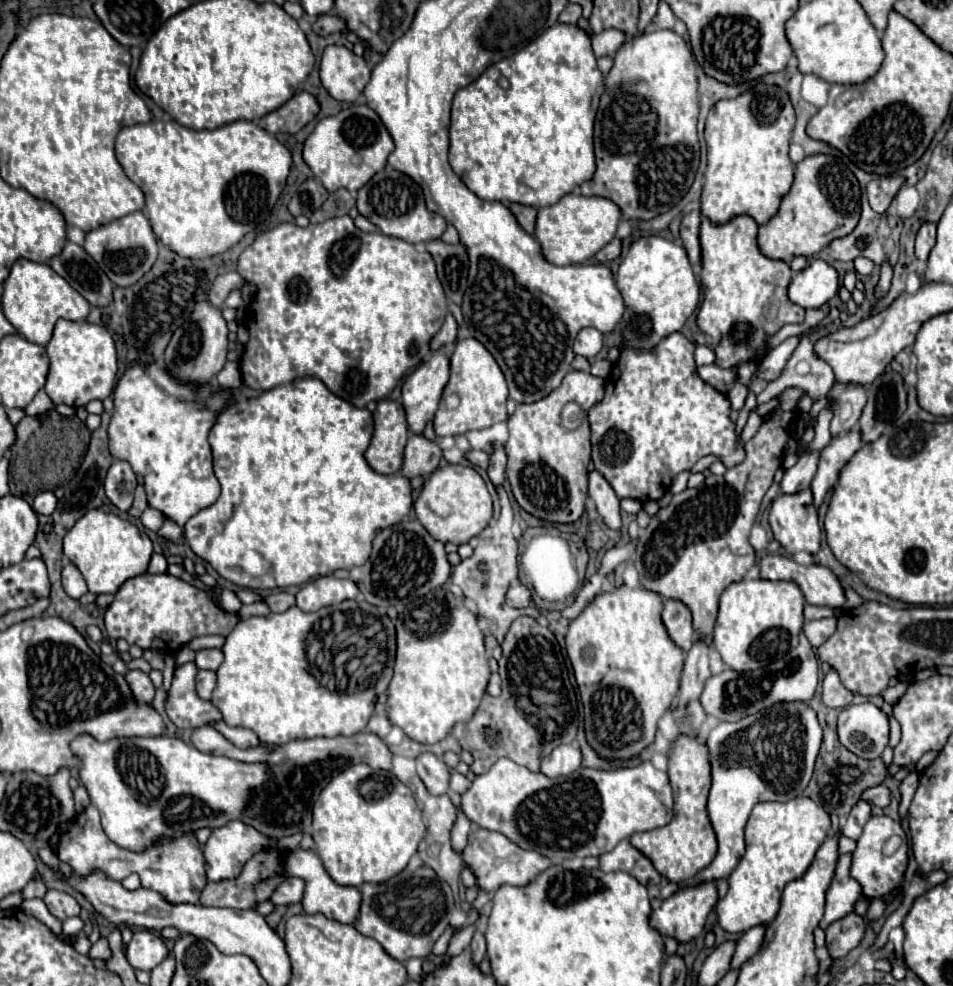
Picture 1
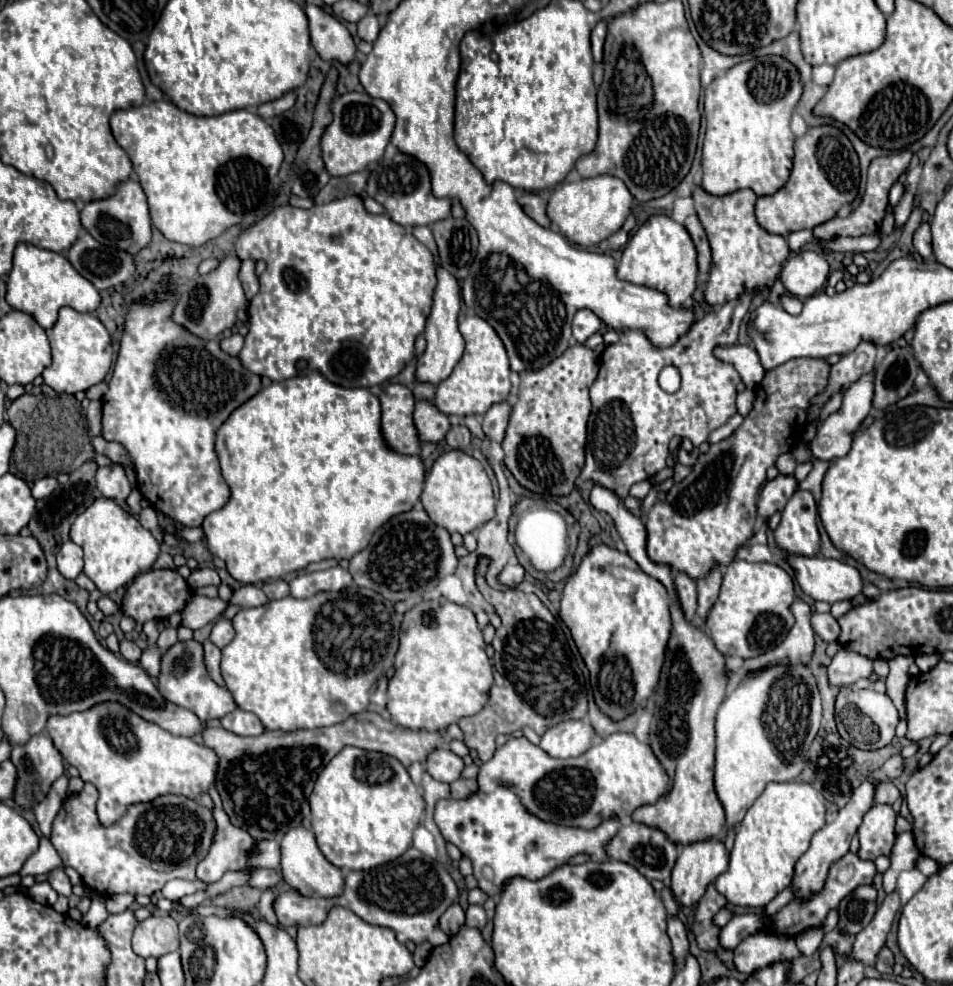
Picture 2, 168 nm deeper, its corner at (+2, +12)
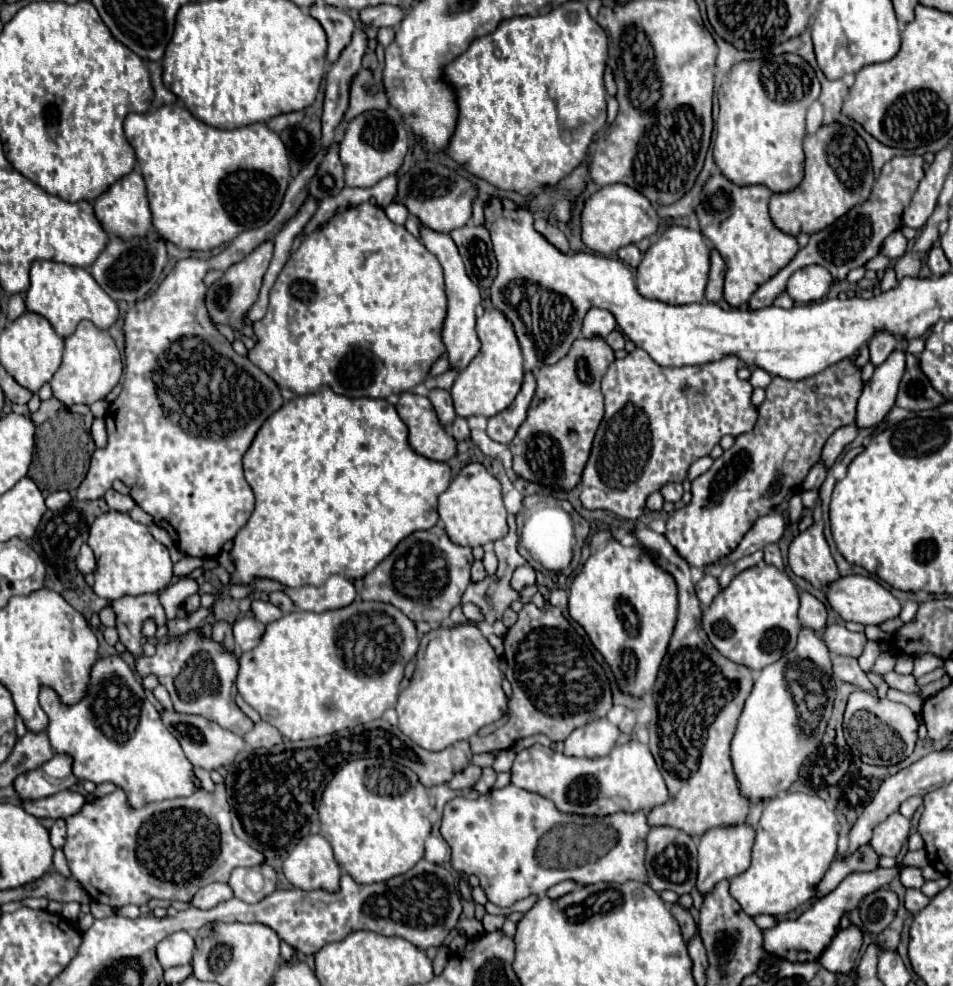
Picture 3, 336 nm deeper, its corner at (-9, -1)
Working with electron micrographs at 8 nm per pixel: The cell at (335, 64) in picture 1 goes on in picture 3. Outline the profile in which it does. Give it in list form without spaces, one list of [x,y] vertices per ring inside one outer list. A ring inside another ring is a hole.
[[[317,2],[311,6],[309,14],[319,20],[319,24],[323,26],[325,34],[327,34],[327,62],[333,64],[333,60],[337,60],[337,56],[341,56],[341,52],[345,50],[345,44],[349,44],[349,40],[353,38],[353,30],[355,30],[355,24],[353,20],[337,10],[337,8],[331,8],[323,2]]]

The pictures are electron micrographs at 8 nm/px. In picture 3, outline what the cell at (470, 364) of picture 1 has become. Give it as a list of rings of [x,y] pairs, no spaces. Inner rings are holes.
[[[487,310],[477,320],[477,336],[481,340],[479,354],[471,360],[471,364],[459,372],[455,384],[451,388],[451,398],[457,416],[485,416],[493,418],[497,412],[503,412],[517,396],[523,384],[523,356],[513,332],[513,326],[499,310]]]

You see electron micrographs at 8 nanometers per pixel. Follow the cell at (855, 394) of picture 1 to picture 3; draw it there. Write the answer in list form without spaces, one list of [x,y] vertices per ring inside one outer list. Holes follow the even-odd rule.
[[[877,332],[875,338],[871,340],[869,344],[869,356],[871,356],[871,364],[877,368],[881,366],[889,354],[895,350],[895,344],[897,344],[897,338],[891,336],[889,332]]]

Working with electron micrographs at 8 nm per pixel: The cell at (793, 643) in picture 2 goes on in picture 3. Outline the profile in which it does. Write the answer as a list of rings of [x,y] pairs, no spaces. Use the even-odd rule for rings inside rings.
[[[801,592],[801,608],[799,608],[799,622],[803,628],[809,628],[813,632],[821,630],[827,620],[827,608],[809,592]]]

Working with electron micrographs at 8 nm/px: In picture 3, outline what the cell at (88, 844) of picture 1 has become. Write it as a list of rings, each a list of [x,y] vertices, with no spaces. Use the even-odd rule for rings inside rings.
[[[223,784],[215,786],[215,794],[205,794],[203,788],[189,798],[175,798],[147,804],[141,810],[129,810],[125,806],[123,790],[115,790],[103,798],[85,802],[85,806],[65,818],[67,842],[63,846],[71,874],[87,890],[87,894],[101,904],[115,910],[137,904],[143,906],[149,900],[191,900],[195,892],[211,882],[227,882],[229,874],[239,866],[257,866],[265,862],[265,856],[239,840],[231,830],[231,816],[227,804],[227,792]]]

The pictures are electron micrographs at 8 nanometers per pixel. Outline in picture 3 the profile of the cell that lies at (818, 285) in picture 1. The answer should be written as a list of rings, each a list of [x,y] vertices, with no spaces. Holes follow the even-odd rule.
[[[805,266],[789,278],[787,292],[795,302],[809,304],[823,300],[829,294],[831,284],[833,284],[833,276],[825,268]]]

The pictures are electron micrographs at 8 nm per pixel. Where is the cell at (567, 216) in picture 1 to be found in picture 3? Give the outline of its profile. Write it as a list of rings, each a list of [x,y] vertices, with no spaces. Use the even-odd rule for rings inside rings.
[[[625,184],[603,186],[585,200],[581,212],[581,240],[587,248],[603,256],[611,256],[619,248],[651,236],[657,230],[657,226],[659,216],[655,212],[655,206],[635,188],[629,188]]]

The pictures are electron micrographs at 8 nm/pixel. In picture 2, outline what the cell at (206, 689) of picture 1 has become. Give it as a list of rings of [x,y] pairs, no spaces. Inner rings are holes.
[[[206,639],[206,641],[204,641],[206,667],[208,667],[208,673],[212,675],[212,679],[222,687],[222,685],[224,685],[224,679],[222,679],[222,675],[220,675],[220,655],[222,655],[222,651],[220,651],[210,639]]]

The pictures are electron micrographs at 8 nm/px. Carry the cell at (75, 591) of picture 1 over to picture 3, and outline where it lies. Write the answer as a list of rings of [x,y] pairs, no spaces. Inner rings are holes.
[[[87,544],[81,546],[81,552],[77,556],[77,568],[79,568],[79,572],[83,576],[87,576],[87,574],[91,574],[95,570],[95,556],[93,556],[93,552],[91,552],[91,548]]]

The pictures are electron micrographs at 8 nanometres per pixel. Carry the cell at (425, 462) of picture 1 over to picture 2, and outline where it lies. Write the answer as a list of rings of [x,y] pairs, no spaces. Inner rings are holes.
[[[428,399],[416,401],[414,423],[416,423],[416,429],[418,429],[420,441],[436,441],[436,443],[440,443],[446,437],[446,431],[450,429],[448,415],[438,411],[438,407]]]

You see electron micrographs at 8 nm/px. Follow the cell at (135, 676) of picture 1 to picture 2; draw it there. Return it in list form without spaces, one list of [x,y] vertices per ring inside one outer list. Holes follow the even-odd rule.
[[[122,639],[122,641],[120,641],[120,653],[122,653],[122,657],[124,657],[126,661],[138,663],[138,661],[140,661],[140,655],[142,655],[142,649],[140,649],[136,643],[132,643],[132,641],[128,641],[128,639]]]

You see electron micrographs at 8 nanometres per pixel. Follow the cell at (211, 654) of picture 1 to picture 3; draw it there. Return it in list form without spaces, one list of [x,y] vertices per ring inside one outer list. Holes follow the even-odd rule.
[[[245,616],[245,618],[237,620],[235,626],[233,626],[233,638],[235,638],[235,644],[237,644],[239,652],[247,652],[247,650],[255,648],[261,634],[263,634],[263,624],[259,624],[251,616]]]

